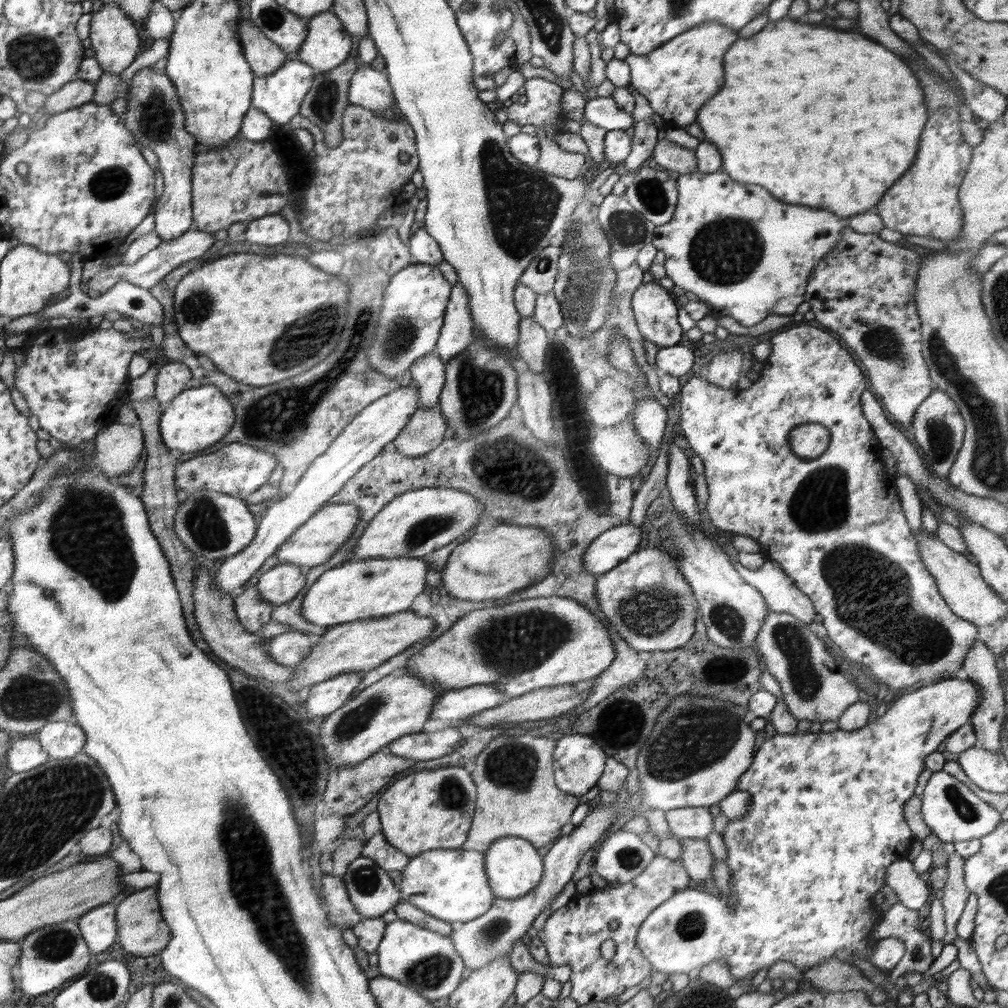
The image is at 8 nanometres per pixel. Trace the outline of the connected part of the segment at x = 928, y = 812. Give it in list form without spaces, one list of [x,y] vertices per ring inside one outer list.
[[[943,770],[932,774],[927,780],[921,802],[924,822],[943,843],[982,838],[1003,821],[998,810],[980,800],[968,786]]]

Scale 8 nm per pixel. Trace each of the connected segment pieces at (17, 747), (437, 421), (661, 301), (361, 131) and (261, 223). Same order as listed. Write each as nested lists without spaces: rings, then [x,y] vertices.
[[[34,735],[14,738],[10,752],[6,755],[9,770],[14,770],[14,774],[30,771],[48,760],[48,754],[42,750]]]
[[[436,404],[430,408],[418,410],[393,441],[398,451],[417,457],[434,450],[446,437],[447,431],[447,420]]]
[[[656,281],[642,284],[633,295],[632,308],[637,316],[638,328],[659,348],[674,346],[682,338],[678,326],[678,306],[668,290]]]
[[[350,103],[342,115],[341,131],[343,137],[336,148],[327,147],[324,143],[322,129],[301,114],[296,115],[289,126],[292,130],[296,128],[309,130],[314,139],[313,149],[316,152],[315,158],[311,159],[316,168],[314,184],[310,184],[310,188],[304,192],[304,210],[298,212],[298,220],[300,220],[298,225],[303,230],[303,234],[308,234],[316,240],[328,242],[330,240],[330,228],[336,222],[342,222],[342,224],[346,224],[348,236],[354,236],[360,230],[366,230],[366,228],[370,230],[382,212],[393,215],[397,206],[402,207],[407,203],[400,197],[400,192],[402,192],[402,186],[408,182],[408,178],[418,169],[419,157],[417,146],[414,146],[414,130],[407,120],[402,120],[402,118],[384,120],[384,118],[376,116],[374,111]]]
[[[274,213],[249,222],[241,242],[242,246],[254,246],[254,244],[274,246],[286,242],[288,234],[290,234],[288,222],[282,218],[282,214]]]

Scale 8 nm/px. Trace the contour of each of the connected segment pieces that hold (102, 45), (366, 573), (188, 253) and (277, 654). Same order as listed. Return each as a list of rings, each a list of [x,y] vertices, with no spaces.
[[[104,3],[98,11],[92,12],[89,37],[92,41],[92,50],[96,52],[94,58],[99,62],[101,69],[110,74],[121,75],[125,68],[134,62],[140,48],[140,38],[132,20],[116,3]]]
[[[375,558],[348,560],[327,570],[306,593],[303,617],[311,623],[334,627],[364,619],[396,615],[410,608],[426,586],[426,562],[418,558]]]
[[[188,230],[183,233],[182,236],[175,238],[174,240],[162,241],[156,248],[150,250],[148,254],[144,254],[144,257],[140,258],[138,262],[132,265],[124,265],[122,263],[108,268],[108,270],[100,270],[87,284],[89,289],[104,294],[108,292],[117,282],[130,282],[139,288],[150,290],[156,284],[160,283],[170,272],[180,267],[186,262],[195,260],[202,257],[202,254],[210,251],[215,243],[214,234],[206,231]]]
[[[290,630],[272,637],[267,651],[278,664],[292,667],[307,657],[316,641],[308,633]]]

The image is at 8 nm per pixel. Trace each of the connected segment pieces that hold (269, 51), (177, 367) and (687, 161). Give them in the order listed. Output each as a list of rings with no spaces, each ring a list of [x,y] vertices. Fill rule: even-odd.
[[[242,19],[238,28],[245,58],[259,77],[276,72],[287,61],[281,46],[271,41],[252,21]]]
[[[164,362],[157,372],[155,382],[155,400],[167,404],[172,402],[172,400],[181,395],[184,388],[188,388],[190,380],[193,380],[193,373],[191,372],[189,365],[182,364],[181,362]]]
[[[663,135],[656,143],[651,157],[660,167],[675,170],[681,175],[691,173],[690,170],[697,166],[695,151],[666,140]]]

